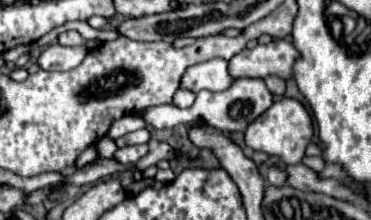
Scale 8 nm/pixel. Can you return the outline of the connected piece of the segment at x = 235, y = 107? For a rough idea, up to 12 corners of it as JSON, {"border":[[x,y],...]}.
{"border":[[235,79],[225,91],[131,113],[155,129],[201,117],[223,133],[245,131],[273,103],[263,79]]}

